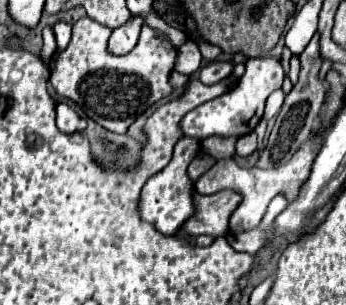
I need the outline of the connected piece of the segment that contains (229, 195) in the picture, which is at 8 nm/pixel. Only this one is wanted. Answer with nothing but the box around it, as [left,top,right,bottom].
[182,190,238,236]

